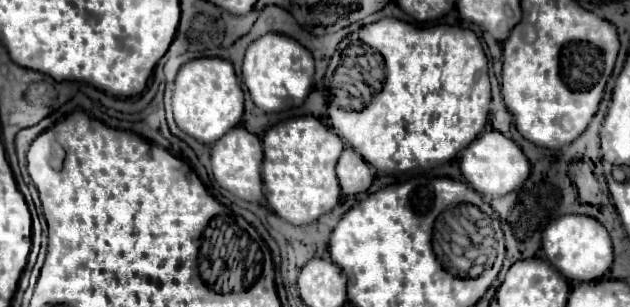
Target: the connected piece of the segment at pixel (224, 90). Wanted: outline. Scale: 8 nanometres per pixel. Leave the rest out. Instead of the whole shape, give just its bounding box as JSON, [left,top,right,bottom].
[173,58,243,144]

